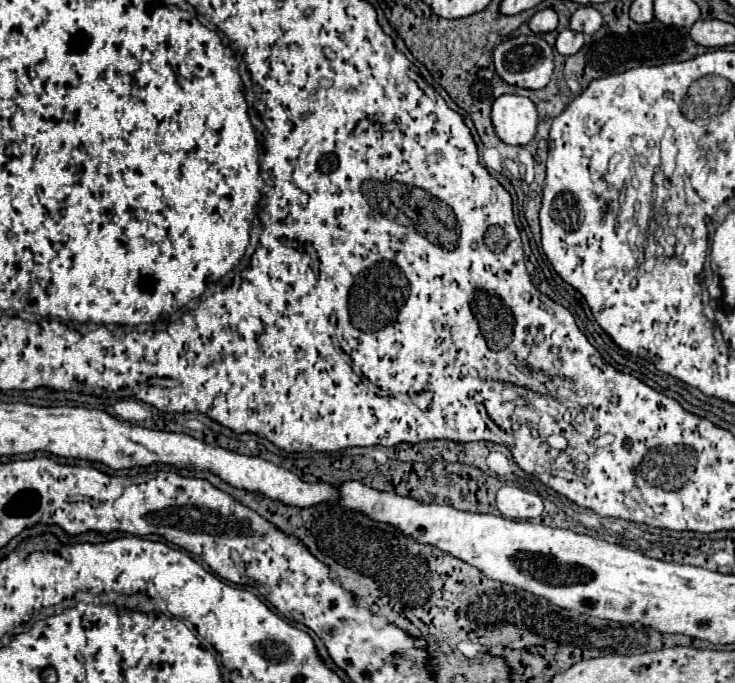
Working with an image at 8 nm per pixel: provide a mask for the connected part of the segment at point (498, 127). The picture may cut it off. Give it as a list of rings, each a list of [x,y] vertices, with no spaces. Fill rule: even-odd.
[[[501,95],[491,109],[495,135],[507,143],[523,147],[537,131],[537,109],[533,101],[519,95]]]

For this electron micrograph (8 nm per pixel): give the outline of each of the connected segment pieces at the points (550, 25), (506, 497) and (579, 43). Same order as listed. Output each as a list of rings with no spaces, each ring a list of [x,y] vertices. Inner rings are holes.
[[[553,9],[537,11],[529,21],[529,29],[533,33],[549,33],[555,31],[555,27],[557,27],[557,13]]]
[[[501,487],[497,493],[497,509],[509,519],[537,519],[543,513],[543,499],[537,493],[521,491],[519,487]]]
[[[563,29],[557,35],[557,41],[555,41],[557,53],[575,55],[581,47],[583,47],[583,33],[577,33],[577,31],[571,31],[571,29]]]

